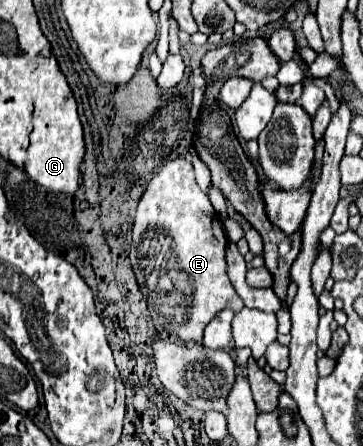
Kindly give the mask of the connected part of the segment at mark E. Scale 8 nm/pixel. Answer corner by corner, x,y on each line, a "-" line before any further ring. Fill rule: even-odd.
185,157
165,163
141,195
129,251
139,289
147,299
149,315
159,331
175,335
185,343
193,341
201,345
205,325
221,309
243,309
243,301
227,277
225,247
227,235
223,223
215,215
207,193
199,189
193,165

